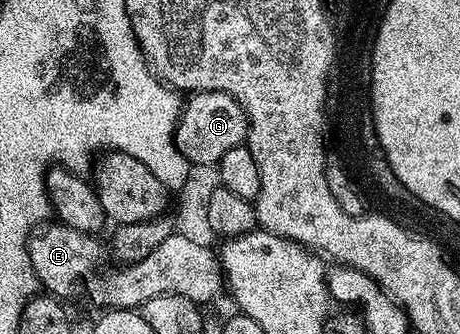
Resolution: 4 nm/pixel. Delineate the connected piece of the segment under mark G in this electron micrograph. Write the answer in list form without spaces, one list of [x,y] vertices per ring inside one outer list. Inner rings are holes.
[[[199,91],[188,96],[177,120],[177,148],[190,164],[212,168],[220,163],[223,153],[242,146],[249,134],[250,116],[231,97],[222,91]]]

